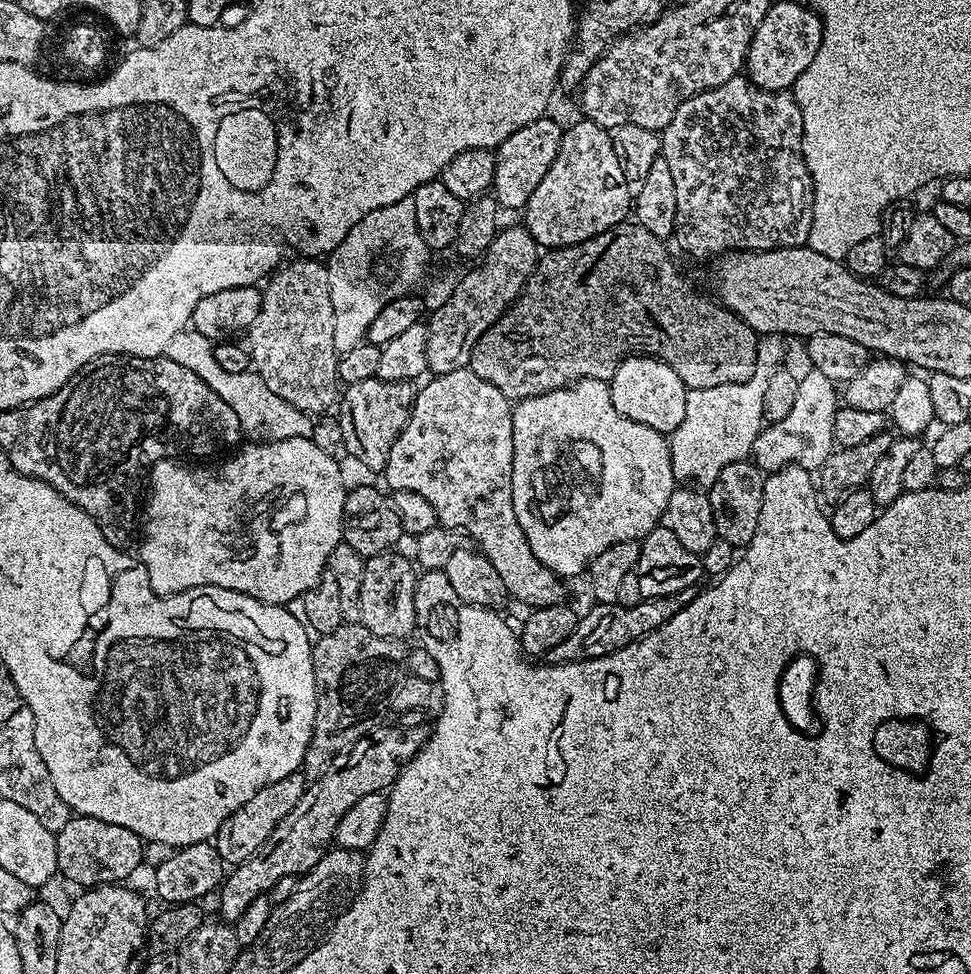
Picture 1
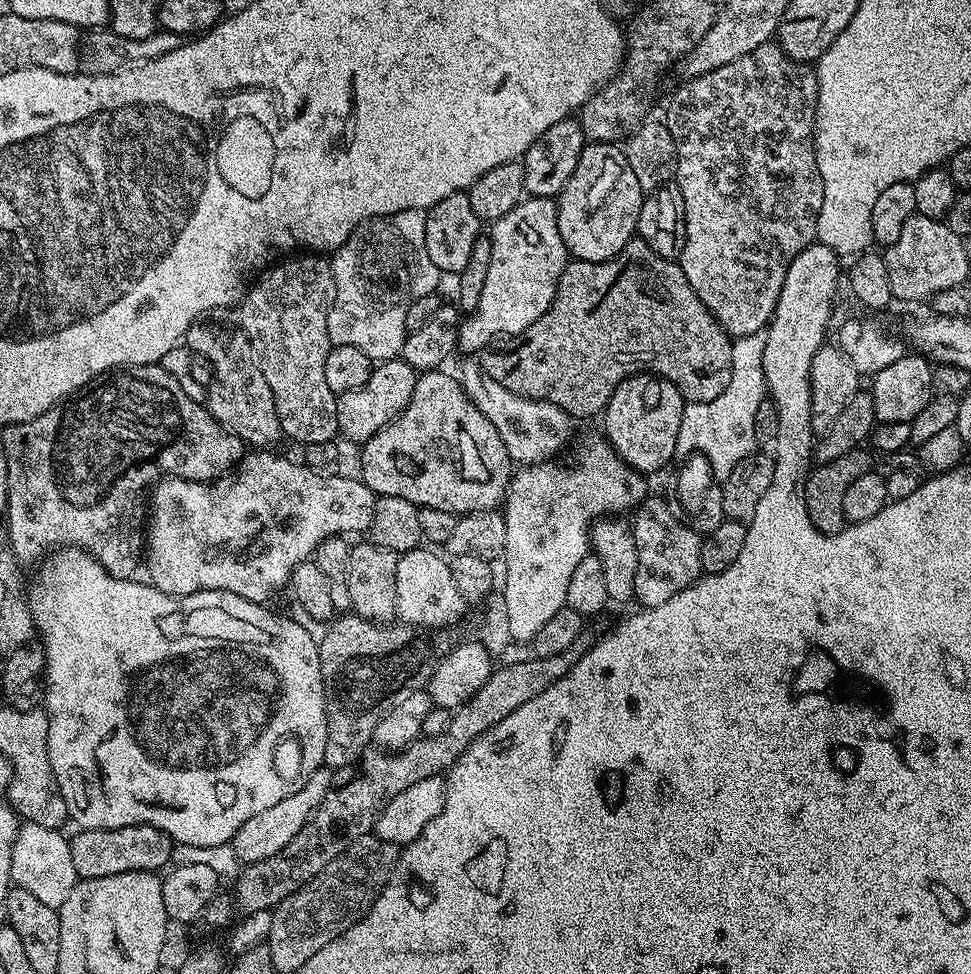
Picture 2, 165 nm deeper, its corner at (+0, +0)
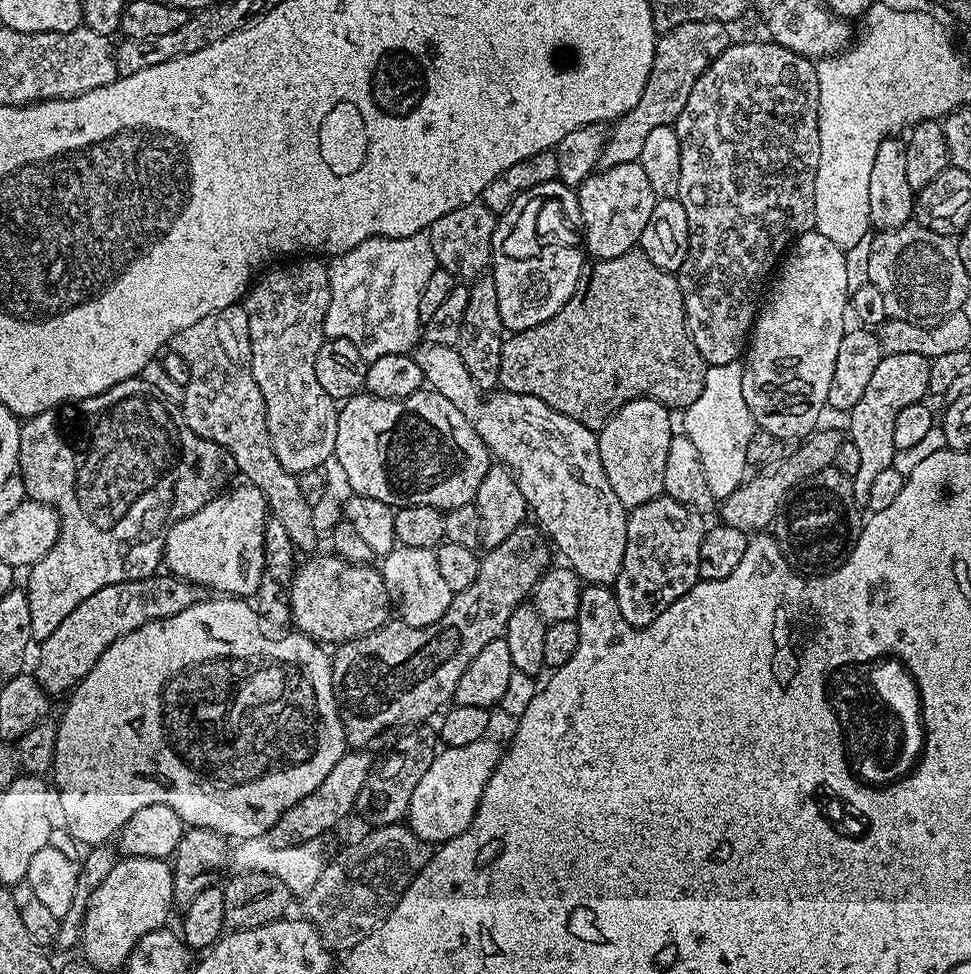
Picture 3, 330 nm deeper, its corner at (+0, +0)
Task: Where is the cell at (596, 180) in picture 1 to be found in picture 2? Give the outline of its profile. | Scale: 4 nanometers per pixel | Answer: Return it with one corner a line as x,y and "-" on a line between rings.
585,143
570,182
566,182
556,200
558,234
562,234
569,257
606,262
617,256
637,235
645,195
638,186
638,178
634,178
634,170
630,170
623,147

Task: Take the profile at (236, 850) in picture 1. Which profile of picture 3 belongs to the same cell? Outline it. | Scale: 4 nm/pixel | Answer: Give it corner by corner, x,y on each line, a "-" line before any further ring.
368,750
345,751
344,756
338,758
334,770
326,774
318,790
306,794
306,798
302,798
281,814
276,825
269,829
267,839
279,847
294,846
310,839
321,839
324,836
323,832
330,831
335,824
340,824
348,815
353,815
358,794
364,792
364,783
374,767
372,754

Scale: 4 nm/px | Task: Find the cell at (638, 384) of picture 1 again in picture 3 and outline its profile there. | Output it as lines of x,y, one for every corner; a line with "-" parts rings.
641,396
639,400
626,402
612,417
604,423
598,432
598,450
602,454
602,470
606,470
606,478
614,494
618,494
618,502
631,510
664,495
664,475
666,474
666,454
670,454
670,442
674,435
669,409

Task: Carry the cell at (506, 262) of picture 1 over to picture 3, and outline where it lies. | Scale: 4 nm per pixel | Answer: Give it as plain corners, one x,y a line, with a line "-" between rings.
559,179
526,190
497,219
490,275
498,290
498,314
502,314
502,322
509,333
530,330
546,322
546,318
554,318
554,314
558,314
558,310
562,310
564,303
572,297
586,268
581,236
580,197
573,189
561,184

